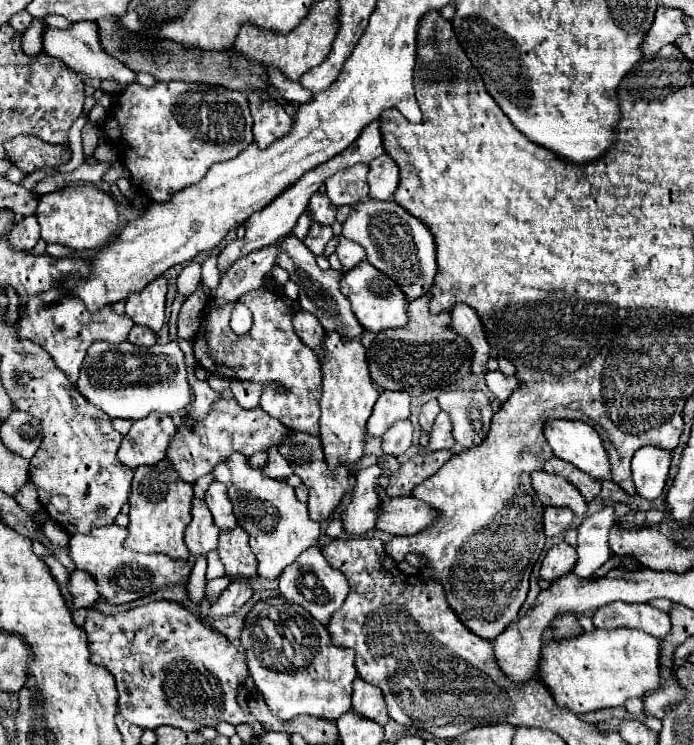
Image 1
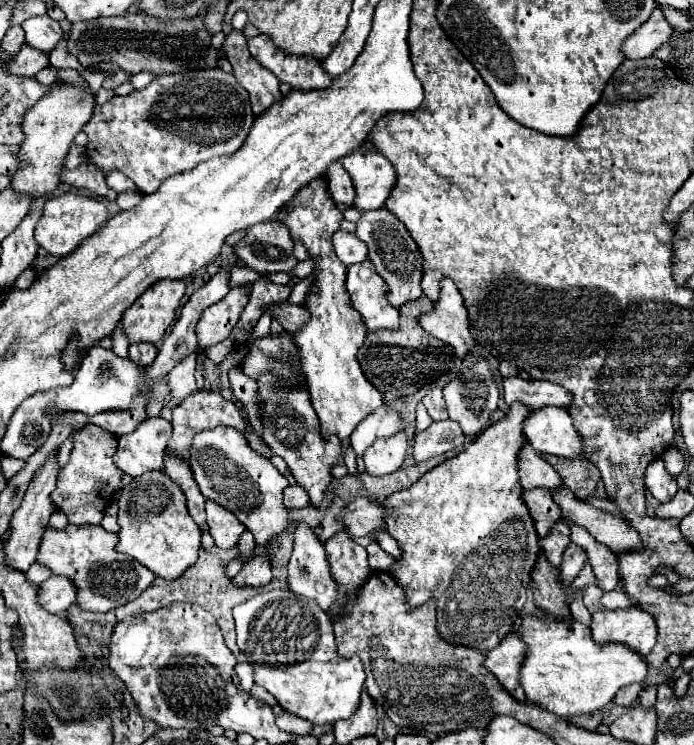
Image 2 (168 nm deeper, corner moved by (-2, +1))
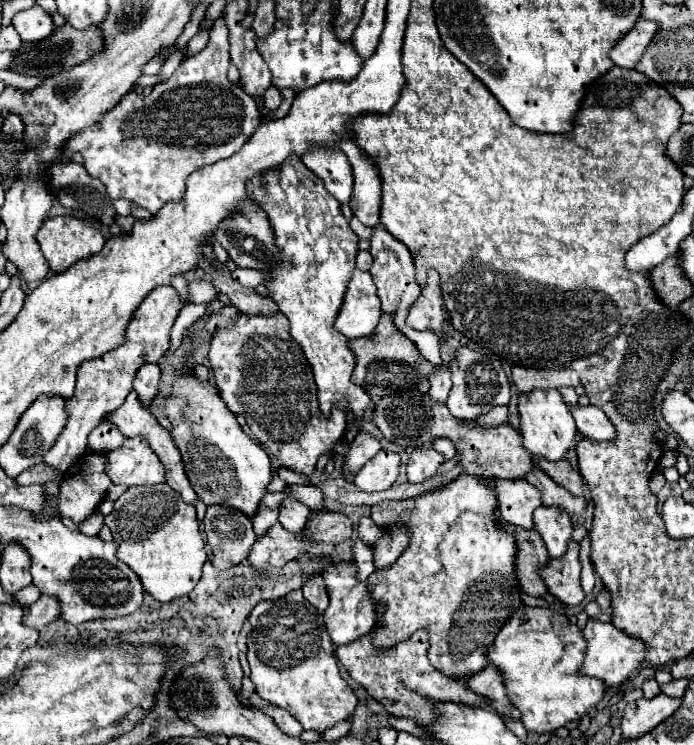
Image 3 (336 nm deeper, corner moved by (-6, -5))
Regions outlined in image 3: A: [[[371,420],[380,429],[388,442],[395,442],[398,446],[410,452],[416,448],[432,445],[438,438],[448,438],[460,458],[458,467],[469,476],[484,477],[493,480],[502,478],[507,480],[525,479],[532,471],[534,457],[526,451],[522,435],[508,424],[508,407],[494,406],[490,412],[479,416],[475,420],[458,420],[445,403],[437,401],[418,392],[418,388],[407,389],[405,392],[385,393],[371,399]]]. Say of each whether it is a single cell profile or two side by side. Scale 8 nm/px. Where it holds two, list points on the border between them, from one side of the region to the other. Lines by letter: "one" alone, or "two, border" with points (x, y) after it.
A: two, border (477, 419), (484, 427), (493, 427), (507, 423)

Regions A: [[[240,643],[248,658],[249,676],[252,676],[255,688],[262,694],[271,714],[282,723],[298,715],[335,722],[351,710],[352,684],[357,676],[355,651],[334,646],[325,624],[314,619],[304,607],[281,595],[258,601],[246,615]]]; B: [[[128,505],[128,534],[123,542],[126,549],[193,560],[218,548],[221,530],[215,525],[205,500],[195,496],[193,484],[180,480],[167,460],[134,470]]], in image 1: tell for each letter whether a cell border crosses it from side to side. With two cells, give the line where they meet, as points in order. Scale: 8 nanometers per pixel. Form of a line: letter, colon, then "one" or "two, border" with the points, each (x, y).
A: one
B: two, border (194, 495), (191, 498), (191, 519), (184, 530), (184, 544), (191, 558)

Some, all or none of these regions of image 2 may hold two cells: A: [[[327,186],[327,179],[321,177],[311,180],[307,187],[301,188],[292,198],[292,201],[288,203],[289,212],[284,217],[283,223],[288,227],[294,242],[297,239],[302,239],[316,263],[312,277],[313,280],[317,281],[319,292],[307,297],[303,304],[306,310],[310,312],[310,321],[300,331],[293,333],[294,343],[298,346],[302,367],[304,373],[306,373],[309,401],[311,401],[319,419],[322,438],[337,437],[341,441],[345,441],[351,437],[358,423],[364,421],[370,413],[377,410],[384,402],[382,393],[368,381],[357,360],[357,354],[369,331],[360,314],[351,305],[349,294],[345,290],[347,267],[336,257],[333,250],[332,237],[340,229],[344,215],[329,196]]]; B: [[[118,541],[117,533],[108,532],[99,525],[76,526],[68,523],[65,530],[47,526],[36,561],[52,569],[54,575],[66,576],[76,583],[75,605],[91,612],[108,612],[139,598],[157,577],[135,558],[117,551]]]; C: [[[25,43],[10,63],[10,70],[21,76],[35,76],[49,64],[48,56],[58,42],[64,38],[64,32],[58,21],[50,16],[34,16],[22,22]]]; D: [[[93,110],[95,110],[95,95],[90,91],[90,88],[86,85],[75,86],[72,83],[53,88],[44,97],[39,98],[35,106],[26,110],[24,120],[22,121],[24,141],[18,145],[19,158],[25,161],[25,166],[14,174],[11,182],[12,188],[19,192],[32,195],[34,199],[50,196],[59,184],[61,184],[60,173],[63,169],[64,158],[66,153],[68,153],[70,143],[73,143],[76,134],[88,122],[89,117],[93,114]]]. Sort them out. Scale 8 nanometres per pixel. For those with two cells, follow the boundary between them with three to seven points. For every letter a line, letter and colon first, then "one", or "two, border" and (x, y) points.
A: one
B: one
C: two, border (25, 43), (27, 42), (48, 53)
D: one

